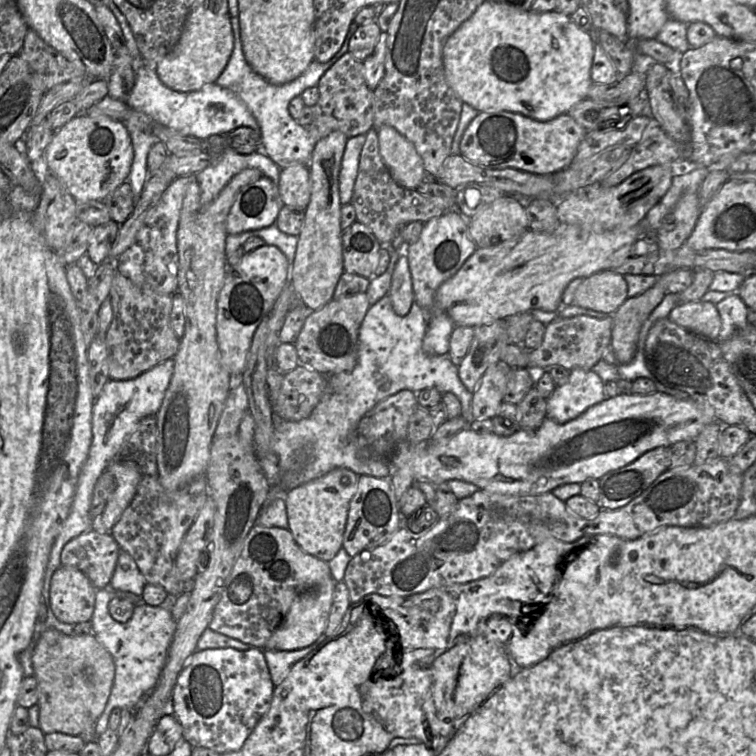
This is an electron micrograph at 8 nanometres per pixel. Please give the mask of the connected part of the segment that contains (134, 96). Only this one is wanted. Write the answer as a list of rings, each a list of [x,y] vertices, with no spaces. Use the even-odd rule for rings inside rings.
[[[143,64],[135,73],[135,84],[126,102],[133,110],[142,112],[160,124],[182,135],[207,139],[212,135],[229,133],[239,127],[260,131],[259,124],[246,104],[234,92],[216,83],[202,89],[181,93],[166,87],[158,78],[155,64]]]

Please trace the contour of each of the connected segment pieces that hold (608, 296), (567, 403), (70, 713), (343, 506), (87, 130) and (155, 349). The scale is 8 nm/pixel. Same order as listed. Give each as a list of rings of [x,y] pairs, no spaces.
[[[603,270],[583,279],[572,305],[612,315],[628,298],[623,275]]]
[[[575,368],[566,383],[556,386],[546,399],[547,417],[557,423],[569,422],[606,398],[604,381],[591,369]]]
[[[53,628],[46,629],[34,647],[32,665],[38,684],[39,728],[43,733],[79,736],[94,731],[115,677],[113,658],[95,635],[70,636]]]
[[[336,468],[285,494],[288,529],[303,551],[329,562],[342,548],[349,505],[357,491],[358,477],[350,469]]]
[[[76,115],[57,130],[47,146],[43,165],[56,175],[77,202],[103,201],[121,184],[128,180],[134,158],[131,137],[124,124],[107,116]]]
[[[117,272],[113,278],[109,296],[113,310],[112,321],[105,335],[109,379],[135,378],[175,356],[180,339],[170,325],[172,295],[141,289]]]

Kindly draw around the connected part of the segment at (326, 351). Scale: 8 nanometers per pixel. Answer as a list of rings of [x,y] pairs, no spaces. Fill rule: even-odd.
[[[361,292],[331,299],[313,311],[294,342],[300,365],[324,375],[352,371],[358,361],[358,331],[370,306],[367,294]]]

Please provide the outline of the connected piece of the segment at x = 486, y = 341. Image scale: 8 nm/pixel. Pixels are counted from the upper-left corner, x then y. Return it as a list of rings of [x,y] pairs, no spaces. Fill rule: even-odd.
[[[504,319],[472,328],[473,340],[466,356],[457,366],[460,380],[471,393],[477,389],[488,367],[501,360],[501,351],[508,344]]]

